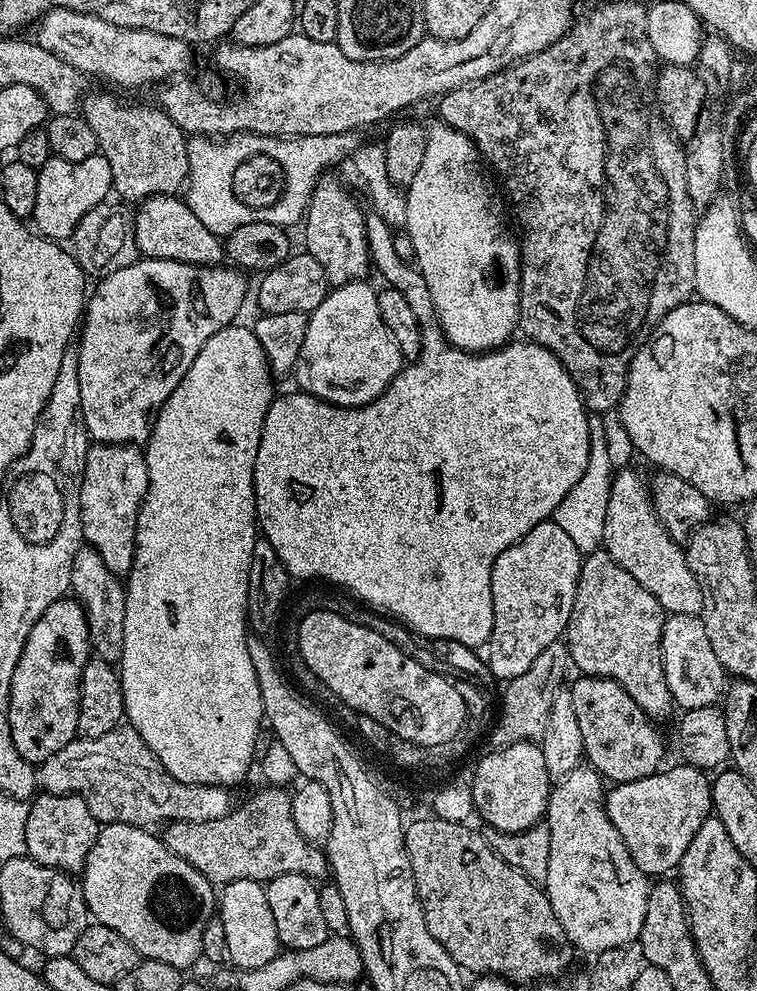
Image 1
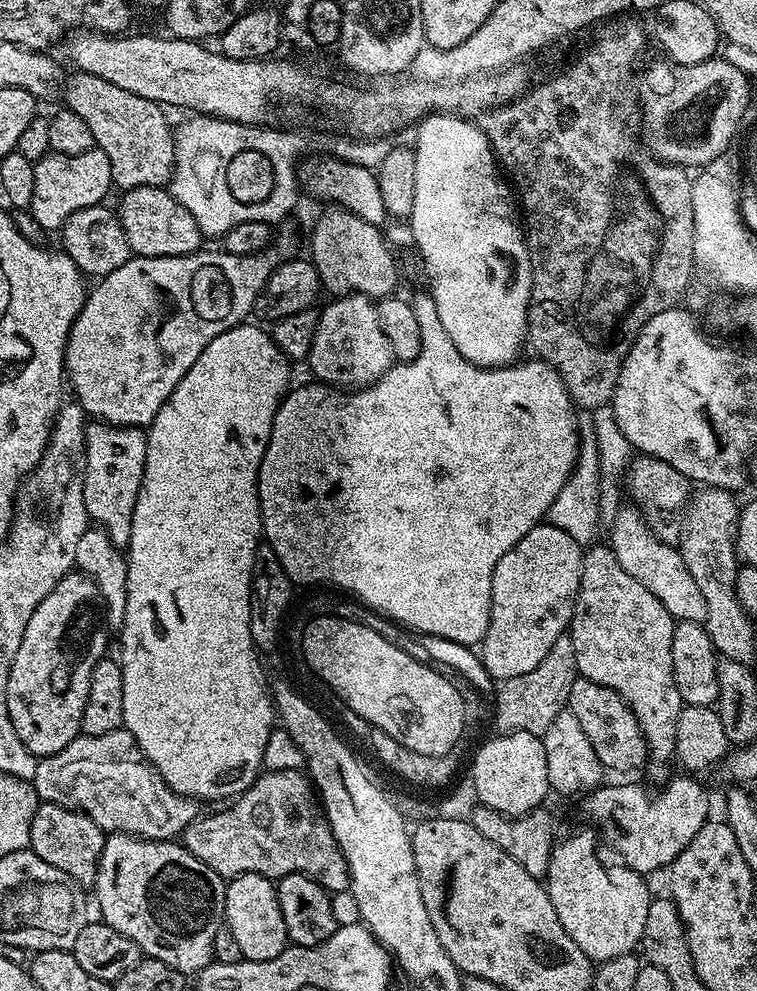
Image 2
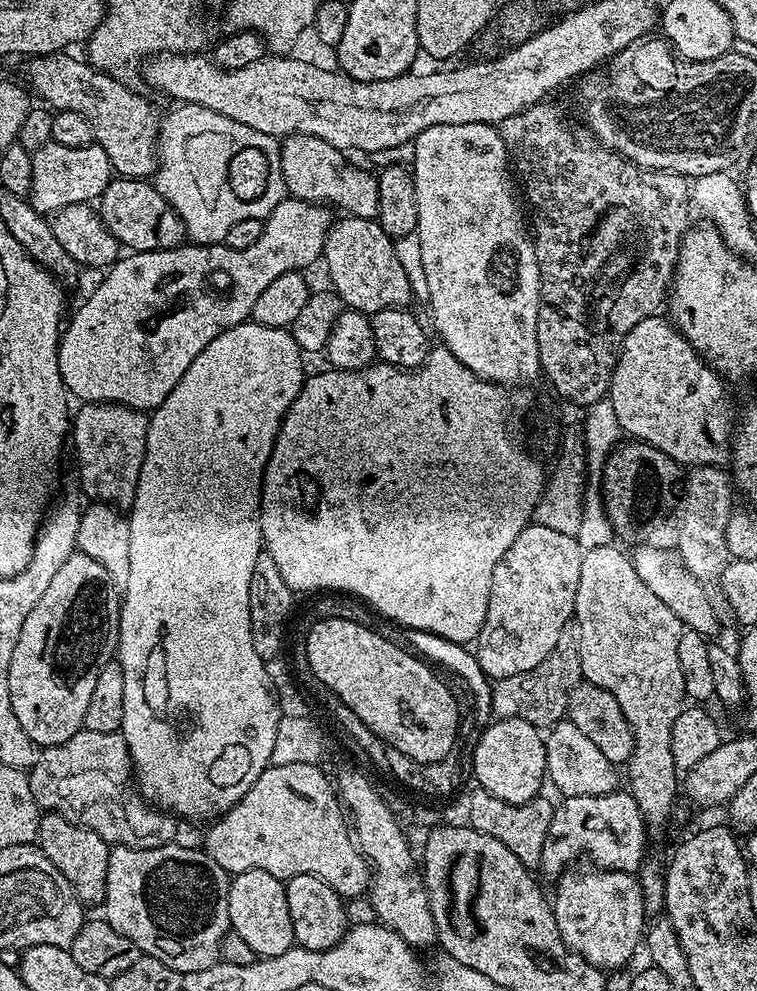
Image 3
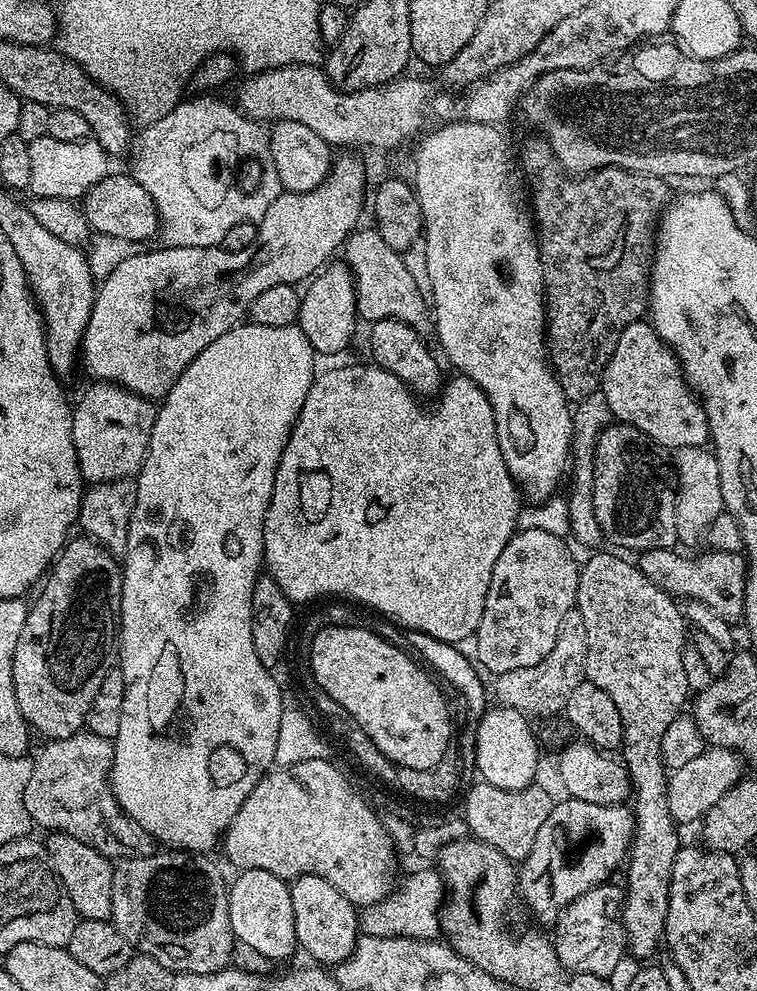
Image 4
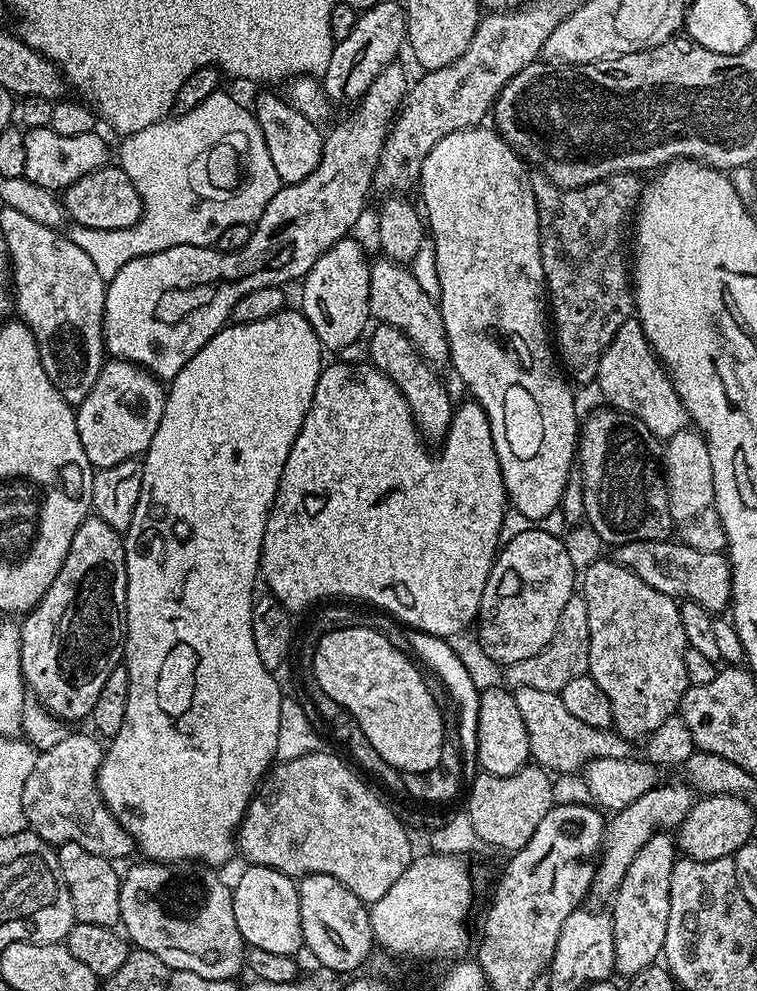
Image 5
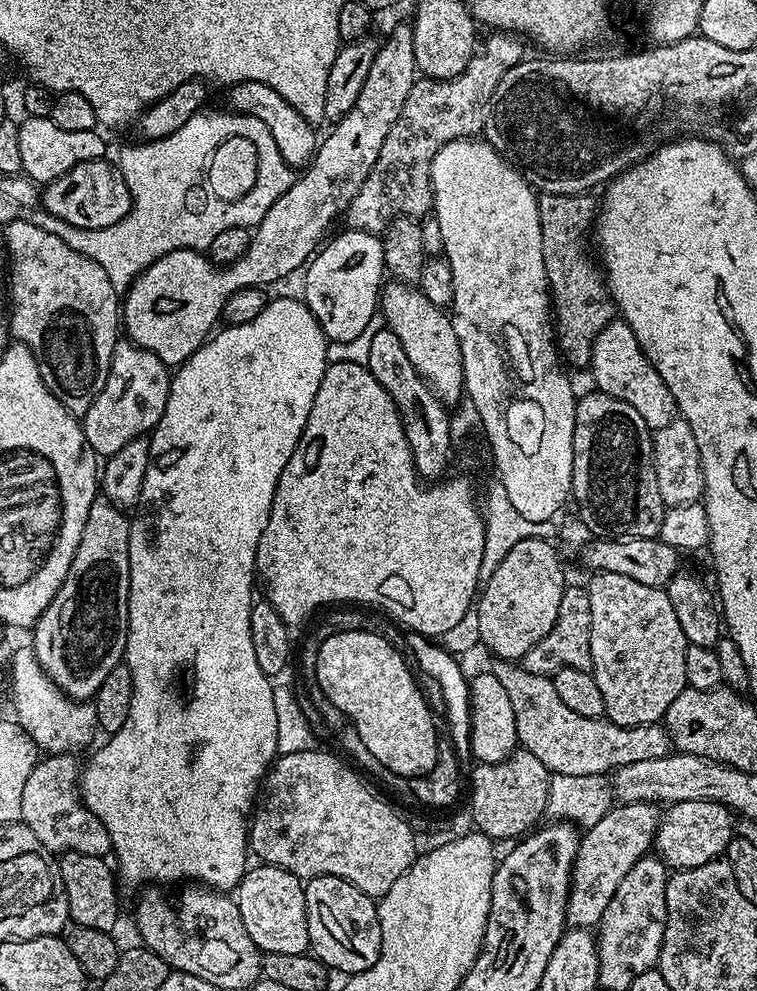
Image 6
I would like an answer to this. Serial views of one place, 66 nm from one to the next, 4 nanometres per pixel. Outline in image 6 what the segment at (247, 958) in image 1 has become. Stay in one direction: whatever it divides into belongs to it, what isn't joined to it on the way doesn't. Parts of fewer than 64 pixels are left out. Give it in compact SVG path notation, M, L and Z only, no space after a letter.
M261 863L256 867L260 868L252 866L245 871L234 892L236 905L242 914L242 926L246 926L246 934L250 934L250 938L261 953L305 955L309 951L306 898L304 897L305 881L286 870L274 867L272 864Z

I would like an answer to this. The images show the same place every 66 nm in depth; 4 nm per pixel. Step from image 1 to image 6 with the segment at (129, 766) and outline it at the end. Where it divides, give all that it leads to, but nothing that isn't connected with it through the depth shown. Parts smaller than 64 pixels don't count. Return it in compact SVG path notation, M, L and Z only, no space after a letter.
M57 752L37 759L34 771L22 790L22 823L34 830L34 838L54 854L77 852L107 857L112 852L110 834L80 799L78 785L82 764L74 757L66 752Z

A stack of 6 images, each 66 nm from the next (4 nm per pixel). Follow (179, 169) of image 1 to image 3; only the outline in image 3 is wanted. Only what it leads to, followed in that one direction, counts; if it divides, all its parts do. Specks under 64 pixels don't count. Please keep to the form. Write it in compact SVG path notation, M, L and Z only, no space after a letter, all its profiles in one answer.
M55 52L49 56L31 57L27 61L27 87L34 96L36 91L40 99L37 101L43 102L49 109L79 114L90 122L92 139L106 150L106 158L110 158L112 171L117 177L129 180L151 177L158 163L156 140L160 136L160 120L151 104L138 93L131 92L123 84L123 79L93 68L87 59L79 60L68 55Z

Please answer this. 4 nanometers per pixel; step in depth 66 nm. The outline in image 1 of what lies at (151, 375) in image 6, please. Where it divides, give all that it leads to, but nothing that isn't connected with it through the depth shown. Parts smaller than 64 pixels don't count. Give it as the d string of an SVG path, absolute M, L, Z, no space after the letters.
M93 443L86 454L84 477L80 487L80 530L87 547L93 548L106 562L110 571L126 574L132 569L136 557L136 519L148 492L148 471L143 451L134 444Z

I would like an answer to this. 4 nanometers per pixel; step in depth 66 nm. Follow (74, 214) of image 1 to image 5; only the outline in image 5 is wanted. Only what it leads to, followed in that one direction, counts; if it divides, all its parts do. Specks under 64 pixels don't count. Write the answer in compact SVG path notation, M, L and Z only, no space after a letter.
M50 127L29 128L24 132L26 142L26 170L23 179L59 193L70 187L78 178L105 167L108 160L108 144L99 131L90 134L58 134Z

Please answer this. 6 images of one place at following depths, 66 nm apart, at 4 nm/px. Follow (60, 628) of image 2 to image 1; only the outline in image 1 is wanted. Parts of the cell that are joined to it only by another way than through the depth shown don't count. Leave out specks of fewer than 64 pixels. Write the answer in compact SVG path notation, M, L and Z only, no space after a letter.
M75 598L55 600L30 630L22 658L14 666L8 695L8 717L14 746L33 766L58 754L62 746L77 739L80 683L86 662L93 655L92 639L84 607Z

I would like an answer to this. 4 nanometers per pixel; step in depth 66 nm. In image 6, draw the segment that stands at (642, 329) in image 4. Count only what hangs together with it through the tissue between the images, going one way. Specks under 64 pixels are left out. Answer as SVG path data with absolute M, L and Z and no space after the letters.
M613 318L596 336L590 370L596 379L597 389L626 402L626 406L634 406L634 410L642 414L642 422L646 422L649 429L661 428L666 426L666 422L677 419L678 409L666 382L662 382L658 370L654 370L642 346L638 346L634 330L630 330L624 319Z

